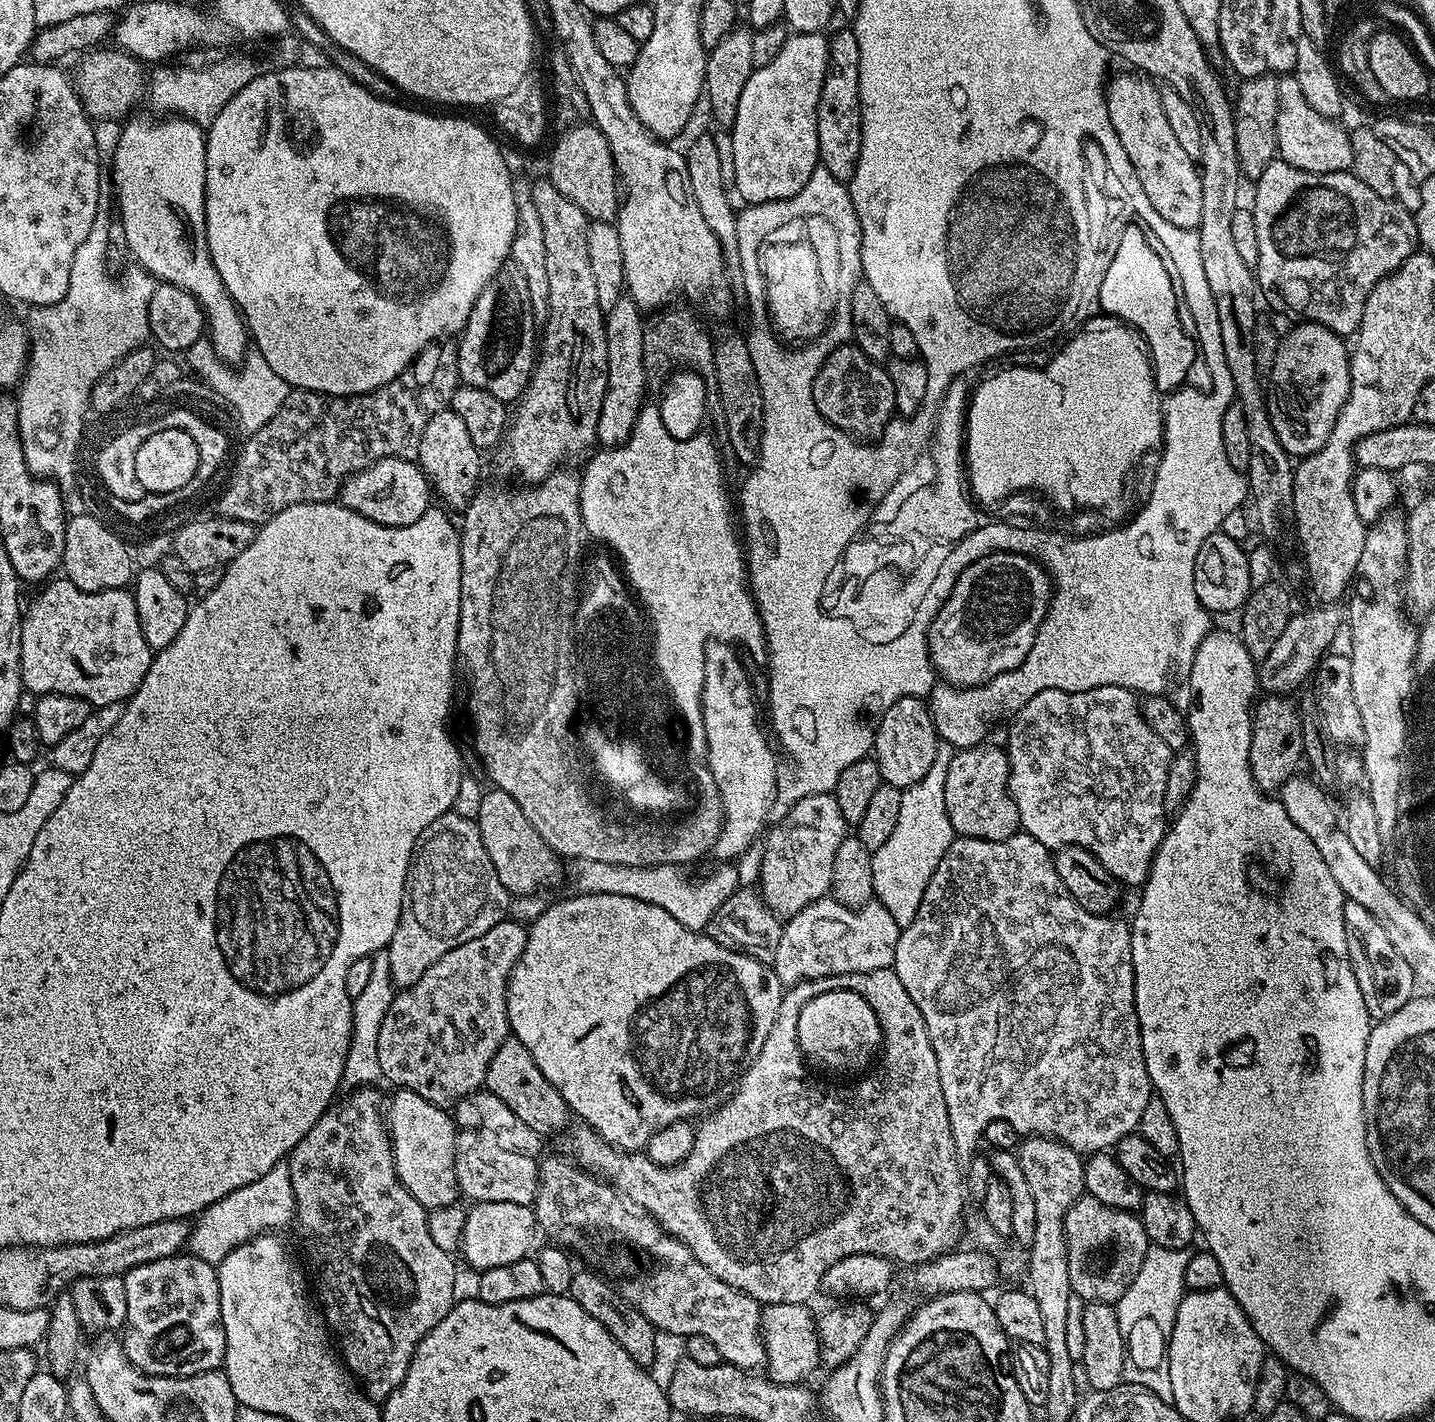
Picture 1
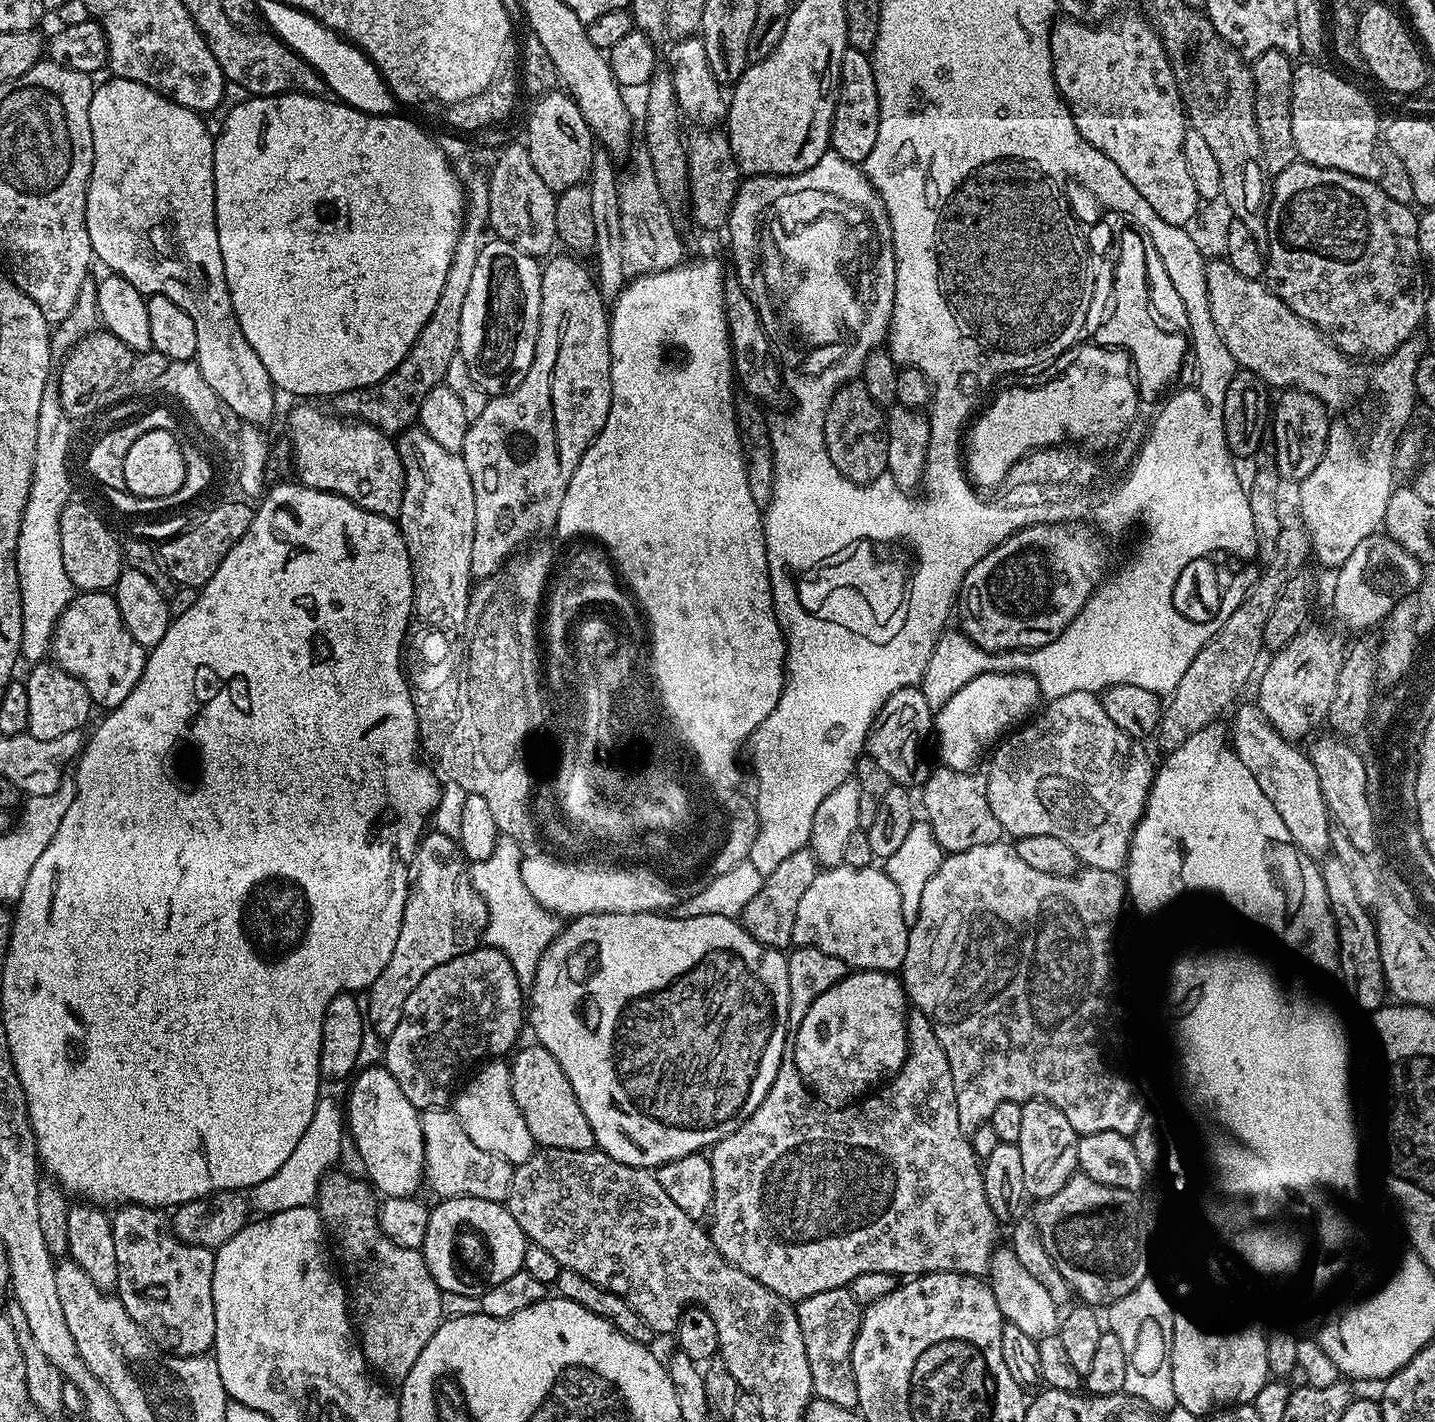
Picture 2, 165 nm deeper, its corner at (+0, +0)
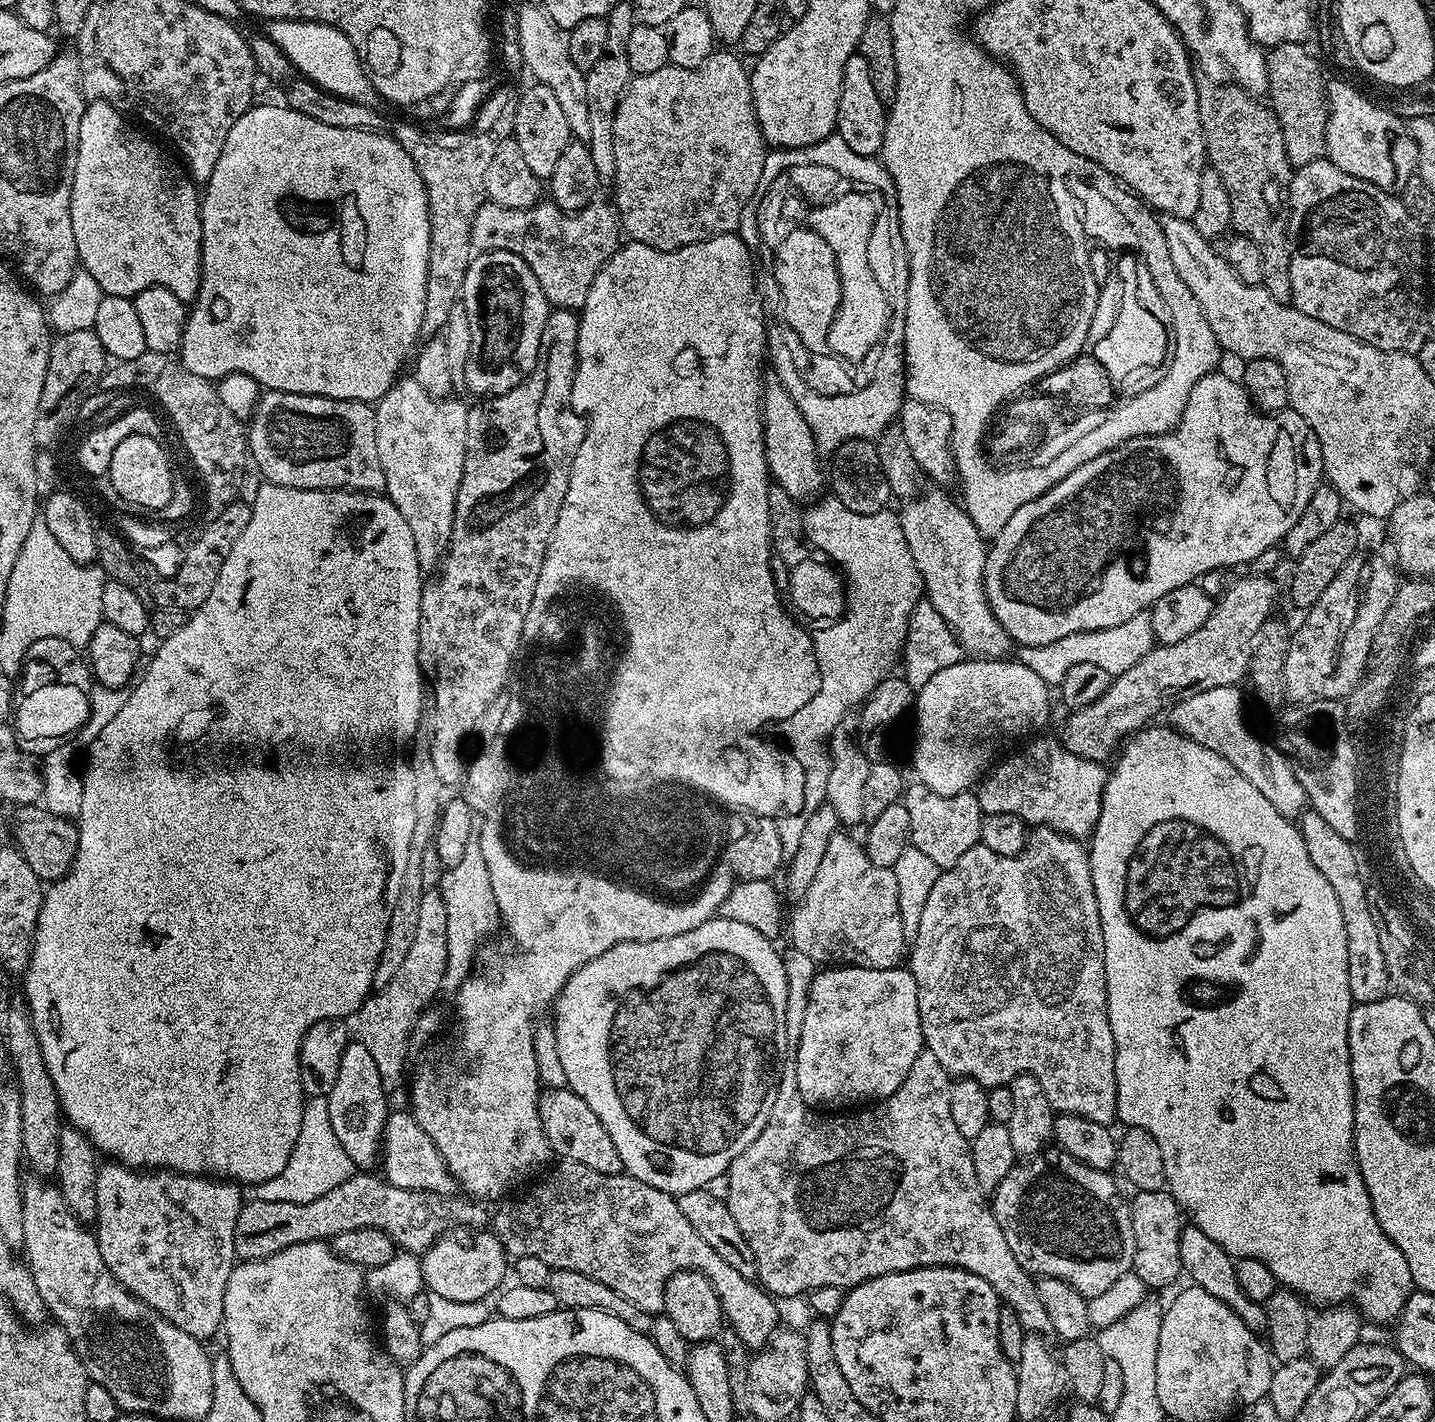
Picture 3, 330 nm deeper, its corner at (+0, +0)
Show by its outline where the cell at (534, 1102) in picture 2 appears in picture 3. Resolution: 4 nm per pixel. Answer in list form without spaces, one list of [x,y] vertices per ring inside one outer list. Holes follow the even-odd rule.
[[[545,1087],[540,1094],[538,1114],[548,1144],[557,1157],[582,1162],[582,1166],[598,1170],[598,1174],[619,1176],[624,1172],[624,1163],[618,1158],[614,1142],[610,1142],[610,1134],[606,1134],[606,1126],[598,1122],[598,1114],[594,1114],[594,1110],[590,1110],[584,1099],[574,1094],[571,1088]]]

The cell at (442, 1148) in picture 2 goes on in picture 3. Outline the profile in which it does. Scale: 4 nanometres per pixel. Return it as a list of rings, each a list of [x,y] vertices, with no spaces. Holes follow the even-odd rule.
[[[393,1111],[389,1115],[382,1141],[382,1168],[383,1164],[383,1179],[399,1188],[415,1192],[433,1192],[443,1196],[453,1195],[457,1191],[456,1178],[446,1166],[438,1146],[434,1146],[430,1134],[426,1134],[422,1126],[418,1126],[411,1111]]]

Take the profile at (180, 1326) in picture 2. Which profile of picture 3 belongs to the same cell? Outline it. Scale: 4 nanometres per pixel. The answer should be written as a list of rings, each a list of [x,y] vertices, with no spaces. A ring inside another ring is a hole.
[[[119,1162],[101,1163],[96,1185],[98,1186],[98,1214],[94,1225],[94,1235],[98,1242],[98,1250],[102,1254],[102,1262],[106,1262],[110,1274],[114,1274],[114,1278],[131,1296],[136,1297],[146,1306],[150,1306],[158,1314],[162,1314],[162,1318],[166,1318],[174,1326],[178,1326],[178,1330],[186,1330],[186,1334],[190,1334],[201,1342],[207,1341],[207,1336],[212,1336],[215,1332],[217,1335],[224,1323],[226,1282],[238,1263],[234,1238],[236,1237],[236,1219],[242,1203],[242,1197],[240,1197],[241,1185],[227,1178],[209,1178],[207,1175],[193,1176],[187,1172],[137,1170],[127,1168],[125,1164]]]

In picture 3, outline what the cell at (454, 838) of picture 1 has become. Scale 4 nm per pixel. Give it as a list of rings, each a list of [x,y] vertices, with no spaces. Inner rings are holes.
[[[439,890],[425,891],[422,898],[422,907],[418,913],[418,934],[414,938],[414,943],[410,945],[410,954],[406,954],[406,962],[402,962],[402,970],[394,974],[394,978],[375,994],[369,995],[364,1005],[360,1007],[358,1019],[360,1019],[359,1043],[370,1050],[374,1057],[374,1062],[378,1066],[378,1078],[382,1078],[382,1087],[392,1090],[400,1084],[400,1079],[404,1076],[404,1059],[408,1056],[410,1049],[410,1037],[412,1025],[420,1017],[420,1013],[429,1007],[432,995],[436,991],[441,991],[444,983],[444,971],[446,970],[446,902],[442,900]]]

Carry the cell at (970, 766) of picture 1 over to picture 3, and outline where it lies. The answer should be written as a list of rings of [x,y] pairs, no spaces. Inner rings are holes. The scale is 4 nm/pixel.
[[[912,782],[905,787],[902,802],[910,814],[911,847],[922,850],[941,870],[952,868],[966,850],[980,844],[980,831],[986,813],[980,809],[980,797],[969,790],[958,794],[934,794],[924,784]]]

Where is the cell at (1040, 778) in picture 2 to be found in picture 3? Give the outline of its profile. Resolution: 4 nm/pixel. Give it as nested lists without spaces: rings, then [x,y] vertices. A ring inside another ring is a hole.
[[[1039,736],[1021,752],[1001,759],[979,781],[980,809],[986,814],[1018,814],[1025,825],[1053,828],[1063,836],[1091,837],[1100,821],[1109,769],[1103,768],[1103,763],[1075,756],[1057,737]]]

